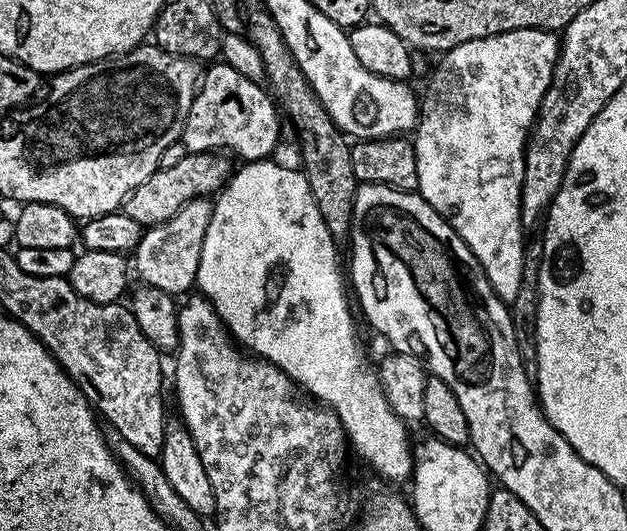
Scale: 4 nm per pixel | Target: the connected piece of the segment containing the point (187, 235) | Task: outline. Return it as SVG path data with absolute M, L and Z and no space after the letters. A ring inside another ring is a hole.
M208 198L193 199L166 223L148 228L142 234L135 252L135 275L146 287L166 291L171 296L181 297L188 287L197 282L199 257L203 249L203 237L213 216L213 203Z

